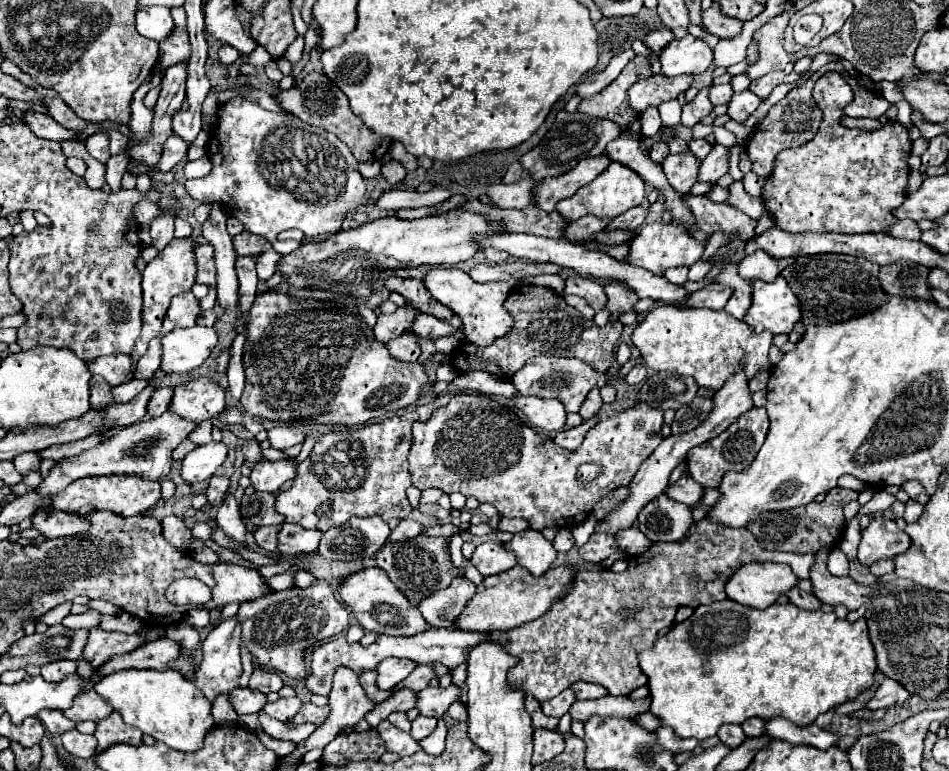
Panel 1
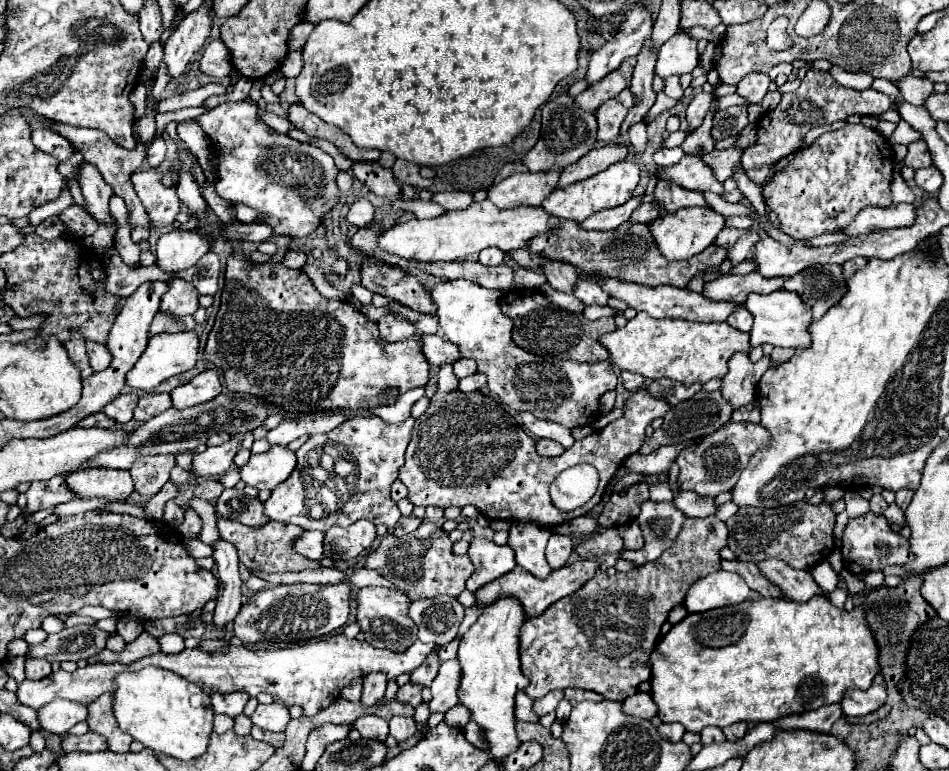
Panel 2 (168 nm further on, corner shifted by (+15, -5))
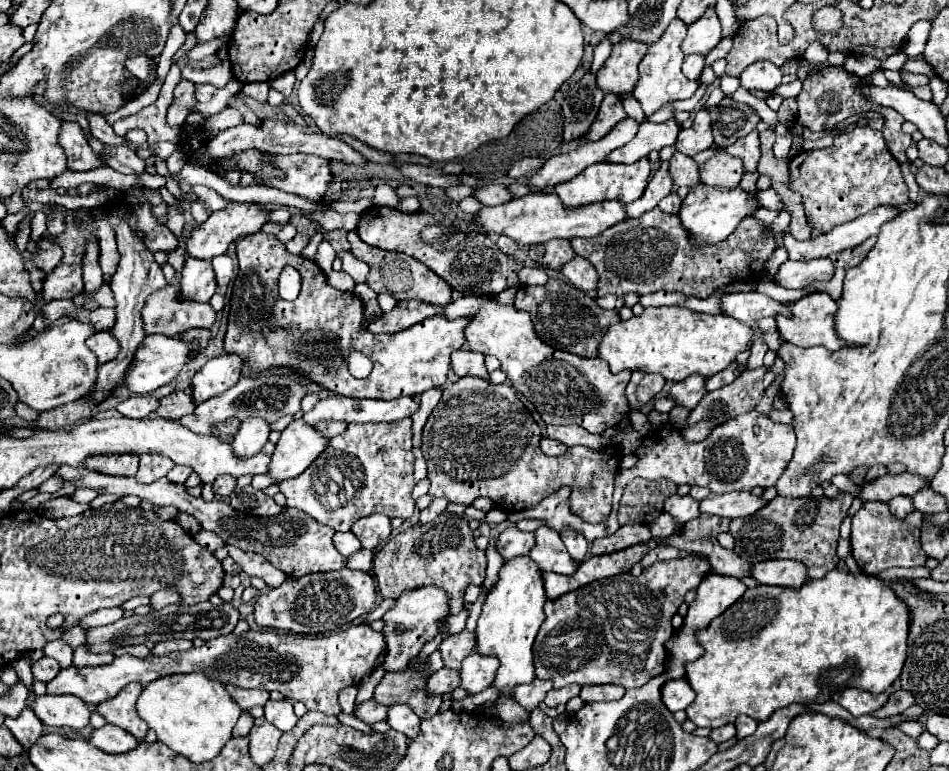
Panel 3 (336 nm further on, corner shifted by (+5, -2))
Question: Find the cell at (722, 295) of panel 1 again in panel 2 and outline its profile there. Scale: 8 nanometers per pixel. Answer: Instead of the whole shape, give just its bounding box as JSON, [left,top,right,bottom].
[704,272,786,304]

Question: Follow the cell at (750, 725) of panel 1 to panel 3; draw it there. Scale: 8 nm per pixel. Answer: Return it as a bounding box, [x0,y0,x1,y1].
[734,715,758,739]

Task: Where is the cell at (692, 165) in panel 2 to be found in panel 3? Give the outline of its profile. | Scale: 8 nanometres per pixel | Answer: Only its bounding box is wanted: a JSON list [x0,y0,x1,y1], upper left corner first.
[700,153,742,189]

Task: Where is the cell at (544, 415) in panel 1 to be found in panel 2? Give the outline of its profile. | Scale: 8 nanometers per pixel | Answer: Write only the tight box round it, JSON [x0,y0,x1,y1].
[522,412,576,448]

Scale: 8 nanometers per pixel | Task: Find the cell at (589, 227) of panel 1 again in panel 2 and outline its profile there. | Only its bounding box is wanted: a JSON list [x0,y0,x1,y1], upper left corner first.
[580,194,642,230]

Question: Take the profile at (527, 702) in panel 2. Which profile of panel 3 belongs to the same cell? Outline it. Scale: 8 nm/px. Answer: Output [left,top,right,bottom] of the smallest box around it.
[514,679,552,713]

